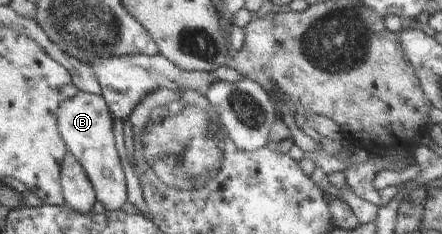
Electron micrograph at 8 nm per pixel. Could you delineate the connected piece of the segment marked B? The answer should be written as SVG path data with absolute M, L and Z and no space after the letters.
M80 92L75 98L61 105L58 129L69 152L84 167L85 174L96 190L97 200L106 210L121 210L130 201L123 157L116 147L114 115L103 95Z

